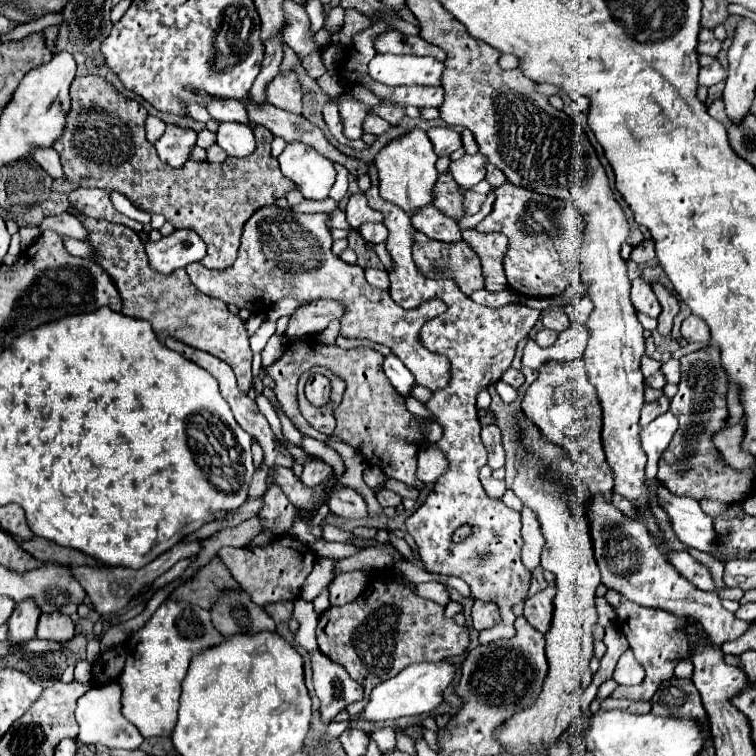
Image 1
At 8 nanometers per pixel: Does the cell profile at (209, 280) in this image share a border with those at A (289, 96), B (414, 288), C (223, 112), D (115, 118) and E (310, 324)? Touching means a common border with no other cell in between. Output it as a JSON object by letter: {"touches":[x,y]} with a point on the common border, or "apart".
{"A":"apart","B":{"touches":[423,325]},"C":"apart","D":{"touches":[237,251]},"E":{"touches":[328,300]}}

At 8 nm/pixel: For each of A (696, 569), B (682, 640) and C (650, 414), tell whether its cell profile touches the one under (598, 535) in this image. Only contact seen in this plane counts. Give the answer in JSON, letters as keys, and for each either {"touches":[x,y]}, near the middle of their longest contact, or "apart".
{"A":{"touches":[684,576]},"B":{"touches":[657,608]},"C":"apart"}

